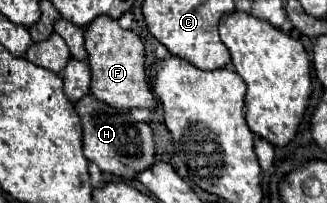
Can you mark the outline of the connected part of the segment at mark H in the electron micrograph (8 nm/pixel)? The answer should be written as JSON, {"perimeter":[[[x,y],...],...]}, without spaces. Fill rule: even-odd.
{"perimeter":[[[93,94],[75,102],[75,110],[83,122],[83,150],[87,160],[95,162],[101,172],[119,176],[123,182],[135,180],[141,170],[153,166],[155,160],[155,140],[153,130],[145,122],[133,120],[133,116],[125,110],[117,110],[97,98]]]}

